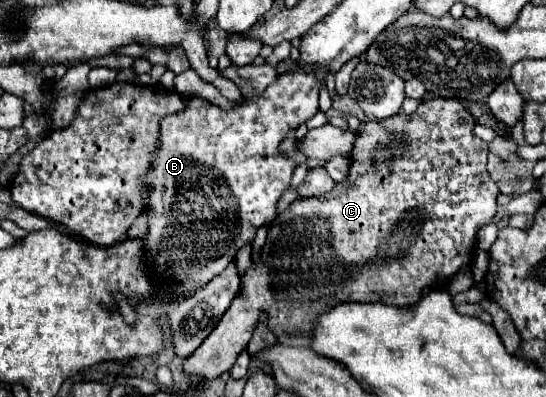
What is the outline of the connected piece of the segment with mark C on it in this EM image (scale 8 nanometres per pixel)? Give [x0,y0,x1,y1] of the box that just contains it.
[183,98,499,380]

